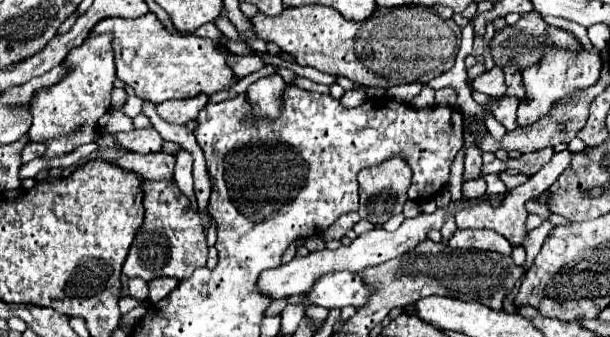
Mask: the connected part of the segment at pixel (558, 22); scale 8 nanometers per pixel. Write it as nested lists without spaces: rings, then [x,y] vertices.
[[[543,16],[543,18],[545,22],[548,22],[548,24],[558,26],[559,28],[564,28],[565,30],[568,30],[575,34],[575,36],[578,38],[579,42],[585,49],[590,51],[593,48],[593,45],[587,36],[587,29],[584,26],[576,22],[566,20],[564,18],[553,16]]]

